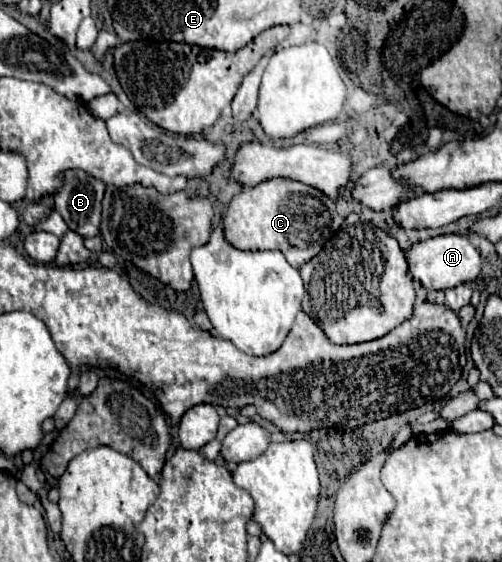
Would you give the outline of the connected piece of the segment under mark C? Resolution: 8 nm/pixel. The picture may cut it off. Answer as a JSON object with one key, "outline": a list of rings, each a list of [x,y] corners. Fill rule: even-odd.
{"outline":[[[271,178],[233,196],[221,226],[231,246],[239,250],[279,250],[293,268],[299,268],[321,252],[325,244],[323,234],[333,234],[341,222],[343,218],[337,214],[335,202],[321,190],[285,178]]]}

